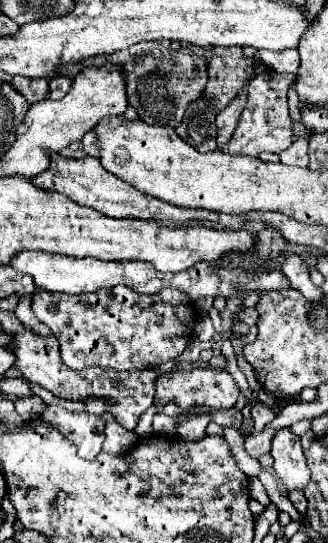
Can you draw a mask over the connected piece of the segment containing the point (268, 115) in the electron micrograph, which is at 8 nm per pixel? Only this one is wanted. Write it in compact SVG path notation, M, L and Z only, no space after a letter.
M265 69L249 83L247 91L247 103L239 117L239 125L233 133L233 139L223 147L225 153L231 155L251 155L257 157L263 151L269 153L281 153L295 141L293 135L293 119L289 117L289 105L287 105L287 89L293 83L293 75L289 73L275 73L271 69Z

